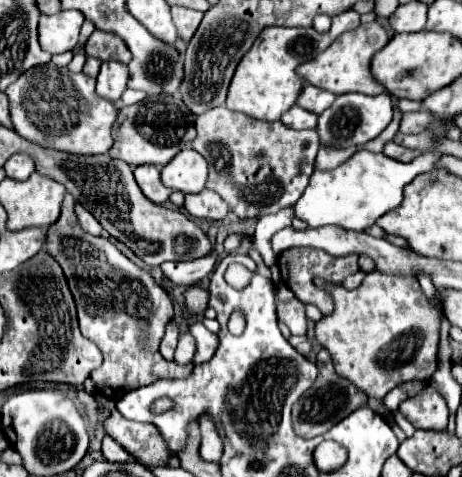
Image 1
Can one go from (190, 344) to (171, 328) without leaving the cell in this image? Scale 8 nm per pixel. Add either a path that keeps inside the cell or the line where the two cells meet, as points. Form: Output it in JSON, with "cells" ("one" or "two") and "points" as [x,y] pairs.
{"cells":"two","points":[[174,360],[179,334]]}

